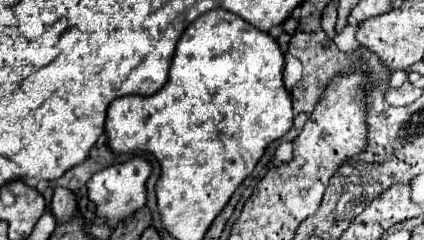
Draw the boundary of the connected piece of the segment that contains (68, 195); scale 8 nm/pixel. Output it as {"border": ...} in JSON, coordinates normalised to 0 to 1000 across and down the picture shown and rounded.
{"border":[[[130,783],[125,833],[120,833],[120,883],[134,900],[134,925],[158,917],[158,892],[172,900],[172,867],[182,867],[182,833],[177,808],[163,783]]]}

